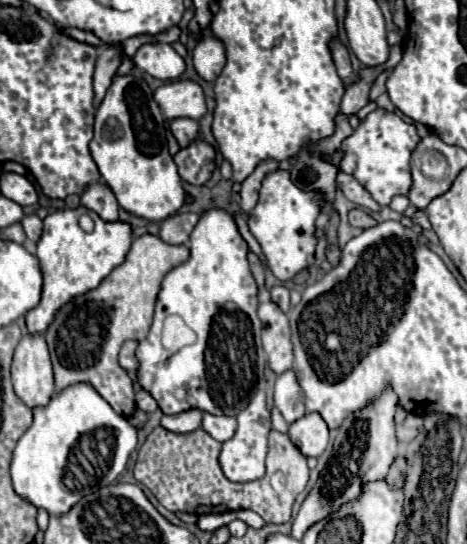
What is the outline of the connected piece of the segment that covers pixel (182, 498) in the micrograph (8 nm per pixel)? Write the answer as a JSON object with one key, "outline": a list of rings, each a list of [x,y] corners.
{"outline":[[[157,426],[139,448],[139,456],[135,462],[135,480],[145,484],[153,496],[171,512],[191,512],[191,514],[223,514],[233,510],[253,510],[265,522],[283,524],[291,518],[293,500],[309,480],[307,456],[299,452],[299,448],[291,442],[289,434],[273,430],[269,434],[269,454],[267,454],[267,472],[263,478],[235,484],[225,478],[219,466],[221,444],[211,440],[203,428],[187,434],[175,436],[165,428]]]}

